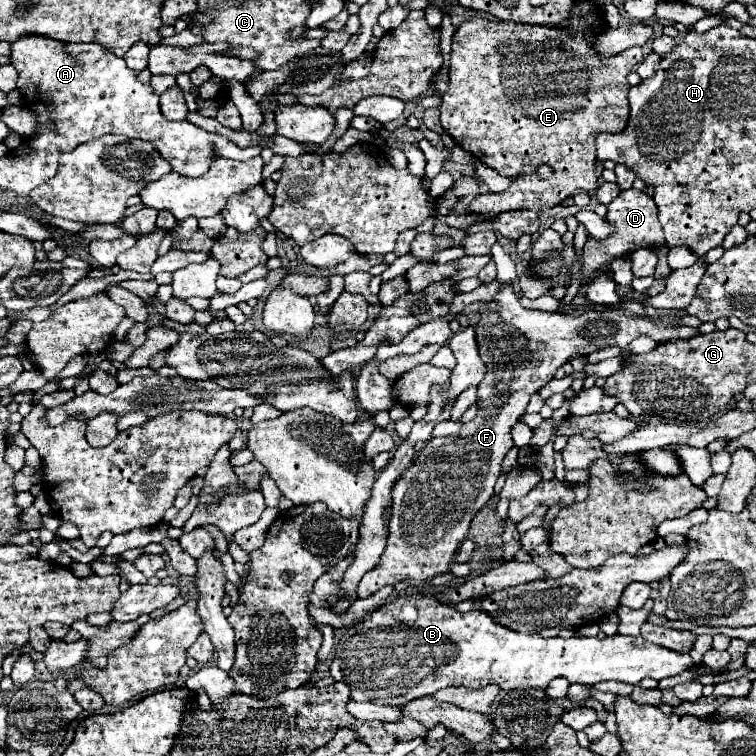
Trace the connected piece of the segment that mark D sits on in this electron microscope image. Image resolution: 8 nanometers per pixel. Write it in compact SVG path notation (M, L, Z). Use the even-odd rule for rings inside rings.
M622 190L608 206L608 214L606 214L606 222L612 226L612 234L606 236L604 240L596 240L594 236L588 236L584 248L582 248L582 256L580 256L580 272L582 272L582 280L590 282L594 276L598 276L598 272L608 272L608 264L616 258L628 256L640 248L656 248L656 246L664 246L664 234L662 234L662 226L658 222L658 208L656 202L650 194L640 192L640 190Z

